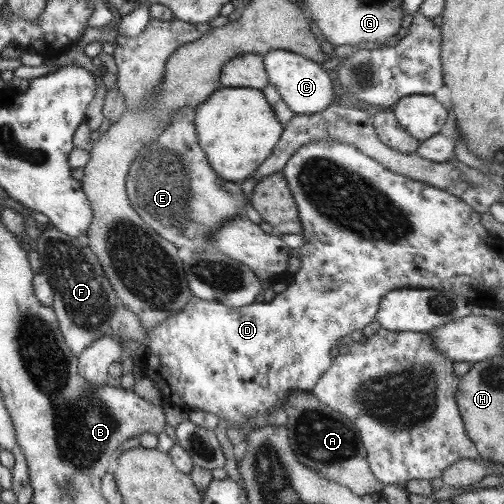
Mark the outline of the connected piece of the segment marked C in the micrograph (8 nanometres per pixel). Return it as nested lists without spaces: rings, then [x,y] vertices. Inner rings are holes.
[[[285,50],[268,51],[262,57],[262,64],[268,84],[275,88],[293,115],[315,114],[333,104],[333,84],[329,80],[327,66],[317,65],[307,58]]]

